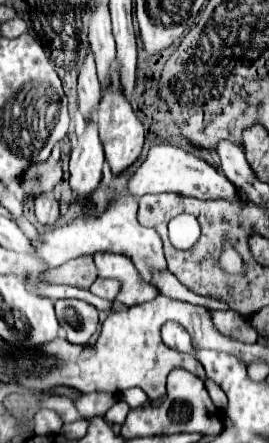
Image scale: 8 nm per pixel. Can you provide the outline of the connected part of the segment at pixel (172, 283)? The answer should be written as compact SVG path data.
M168 271L156 273L154 279L156 279L156 285L162 289L162 293L166 293L166 295L172 297L172 299L188 301L188 303L192 303L192 305L202 305L202 307L208 307L208 309L228 309L228 305L222 303L222 301L218 301L218 299L194 295L190 289L186 289L184 285L180 285L178 279L176 279L174 275L170 275Z

